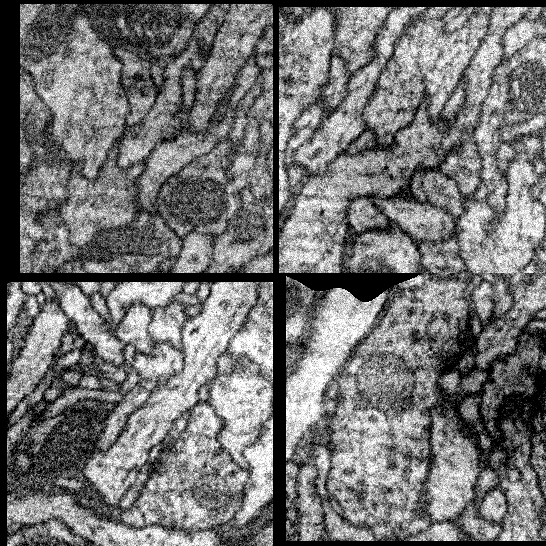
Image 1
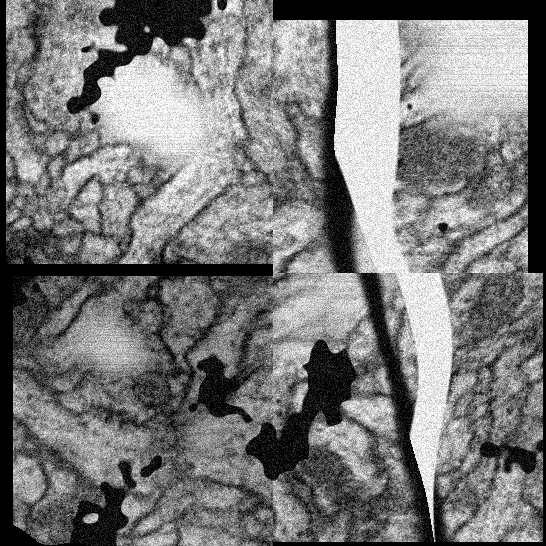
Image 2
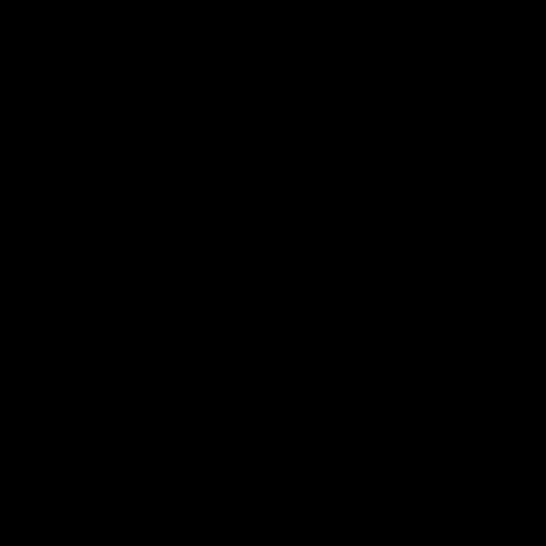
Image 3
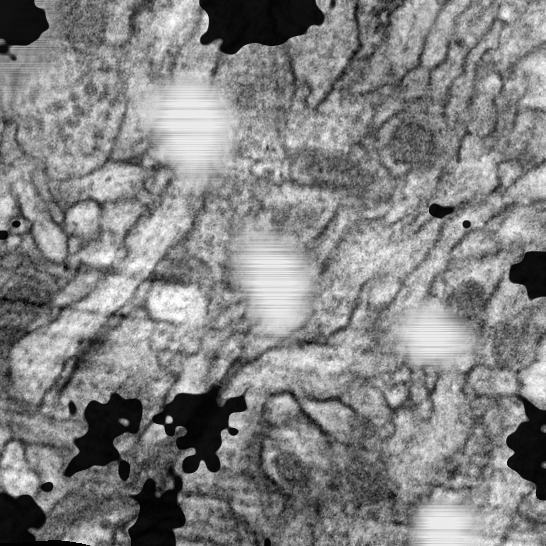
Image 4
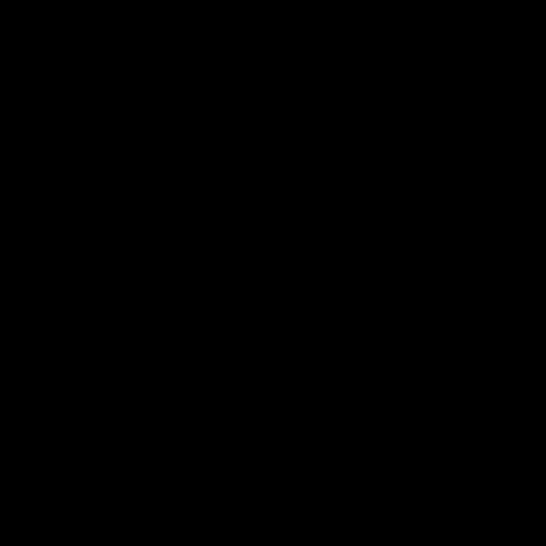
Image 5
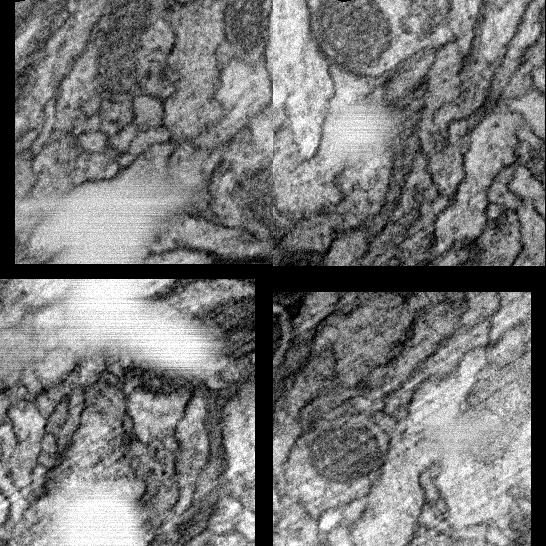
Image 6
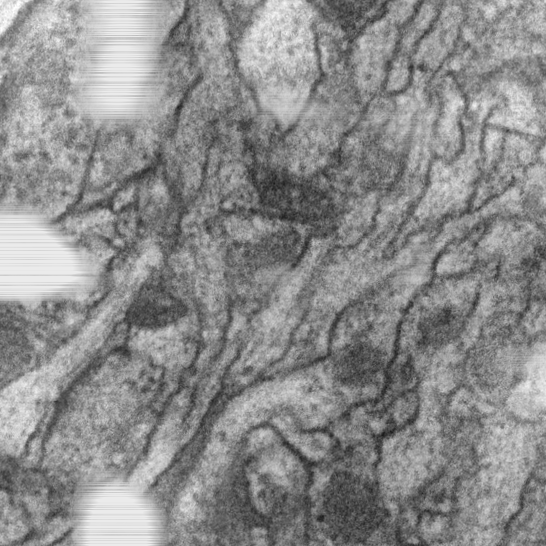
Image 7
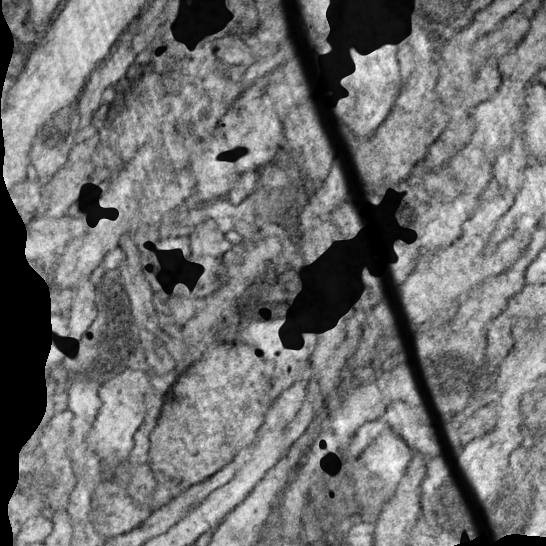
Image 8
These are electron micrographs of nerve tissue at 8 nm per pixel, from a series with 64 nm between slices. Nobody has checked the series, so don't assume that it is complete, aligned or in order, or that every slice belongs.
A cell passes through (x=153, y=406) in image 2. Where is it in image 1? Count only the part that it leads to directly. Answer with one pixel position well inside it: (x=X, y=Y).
(x=193, y=488)

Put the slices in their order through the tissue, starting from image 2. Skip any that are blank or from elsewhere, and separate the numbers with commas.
2, 1, 4, 7, 8, 6

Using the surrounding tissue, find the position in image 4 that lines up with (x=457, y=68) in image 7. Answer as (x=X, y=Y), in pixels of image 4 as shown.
(x=494, y=46)

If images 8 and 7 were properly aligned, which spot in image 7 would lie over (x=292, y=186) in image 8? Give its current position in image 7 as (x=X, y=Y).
(x=169, y=194)

